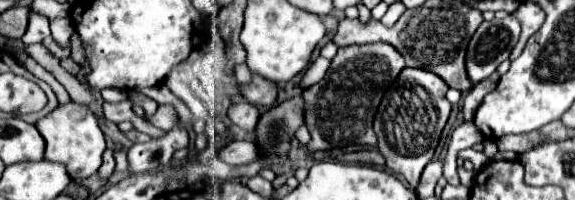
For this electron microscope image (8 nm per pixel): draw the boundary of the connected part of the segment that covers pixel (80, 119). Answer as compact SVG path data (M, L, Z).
M77 103L57 107L45 119L41 119L35 127L47 143L45 159L53 161L53 163L63 163L73 181L87 179L93 173L97 173L97 169L101 165L101 155L105 151L105 137L99 129L97 117L89 111L89 107L83 107Z

